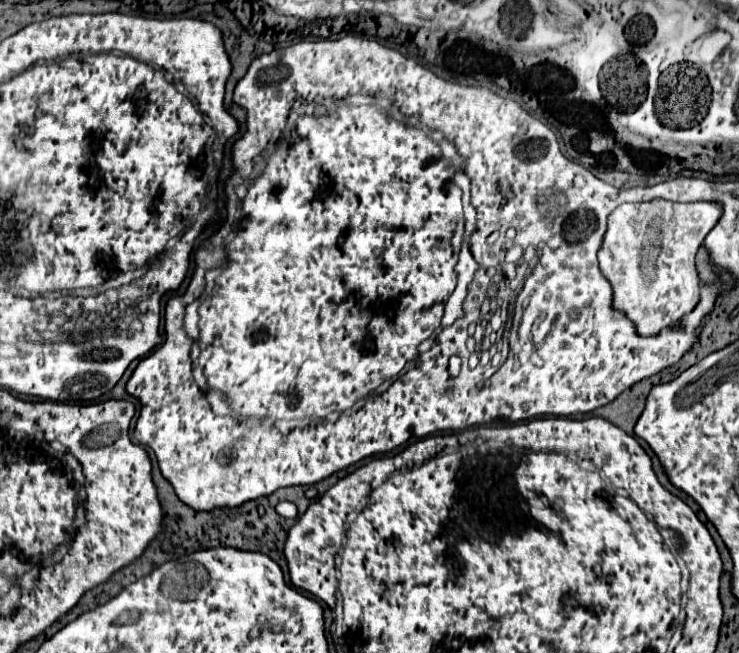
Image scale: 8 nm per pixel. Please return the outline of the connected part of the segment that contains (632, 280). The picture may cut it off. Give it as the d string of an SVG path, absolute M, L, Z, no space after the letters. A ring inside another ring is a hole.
M653 199L643 203L623 203L607 217L607 231L603 235L603 243L597 253L599 271L613 289L613 309L621 311L635 325L637 335L657 335L659 331L663 331L663 327L671 329L681 321L683 315L695 309L695 305L699 303L699 287L701 287L695 255L707 233L717 225L721 213L723 207L717 201L673 203L667 199ZM653 251L659 251L657 259L653 265L651 261L647 265L647 255Z

